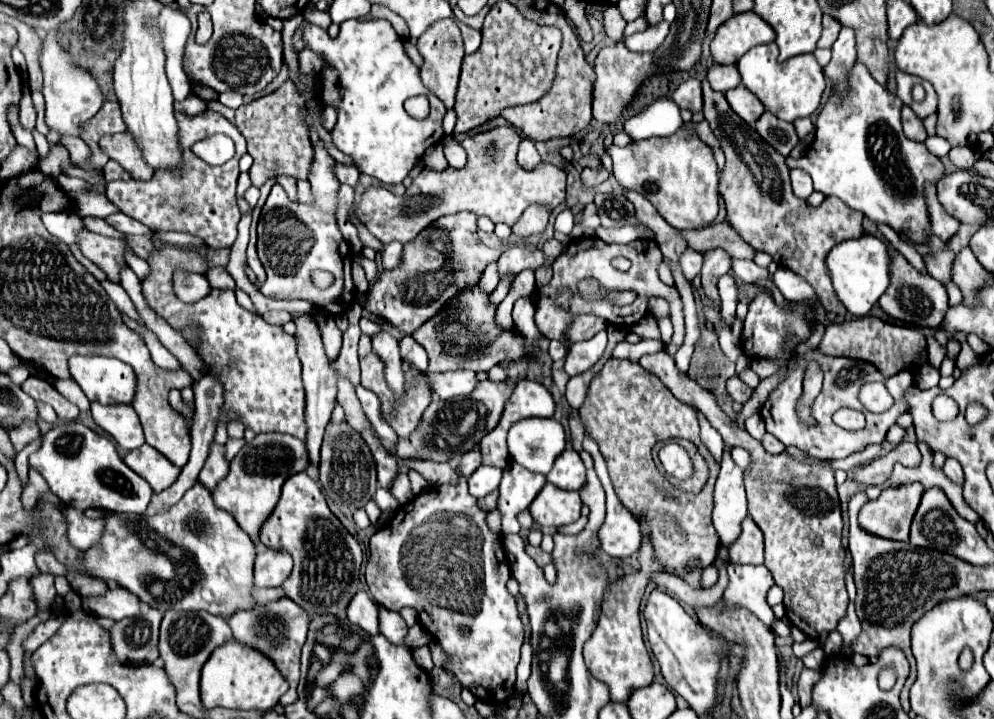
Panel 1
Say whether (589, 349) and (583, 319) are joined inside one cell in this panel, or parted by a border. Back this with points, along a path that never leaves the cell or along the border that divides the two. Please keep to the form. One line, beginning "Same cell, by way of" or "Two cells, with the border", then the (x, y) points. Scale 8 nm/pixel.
Two cells, with the border (568, 347), (572, 347), (574, 344), (577, 344), (581, 341), (589, 340), (590, 338), (592, 338), (592, 336), (595, 336), (600, 330), (606, 329)

